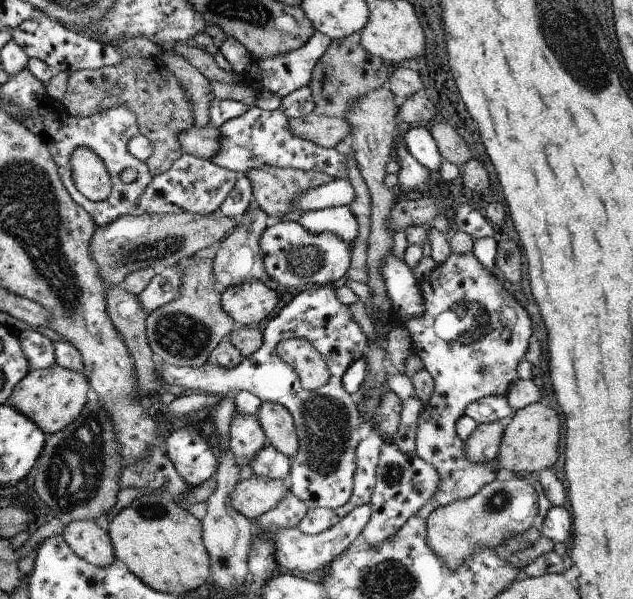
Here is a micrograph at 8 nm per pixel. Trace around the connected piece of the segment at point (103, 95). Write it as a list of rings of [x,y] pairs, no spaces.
[[[126,57],[120,60],[117,65],[109,65],[95,70],[83,69],[70,73],[63,101],[65,111],[69,116],[89,117],[101,110],[108,110],[114,102],[127,105],[135,113],[139,133],[145,135],[153,143],[153,155],[146,161],[148,171],[152,176],[165,173],[181,157],[179,133],[194,125],[191,103],[185,97],[185,89],[181,87],[175,74],[158,57]]]

